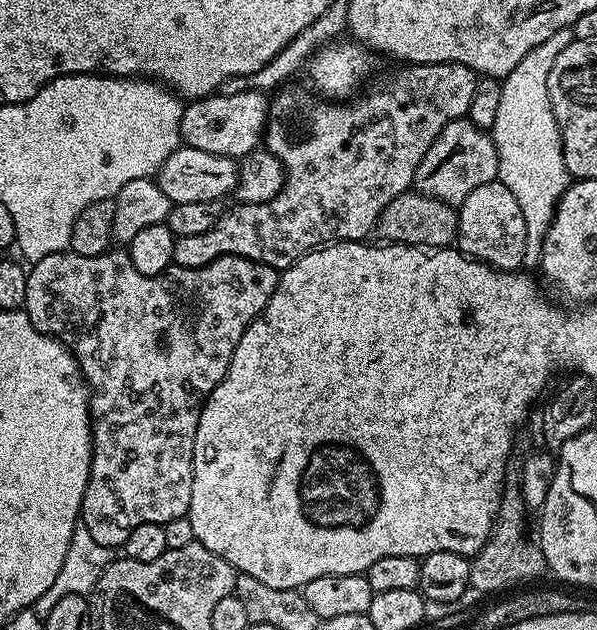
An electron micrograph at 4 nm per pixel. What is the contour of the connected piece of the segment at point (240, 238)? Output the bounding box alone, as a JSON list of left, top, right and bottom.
[173,63,479,269]

